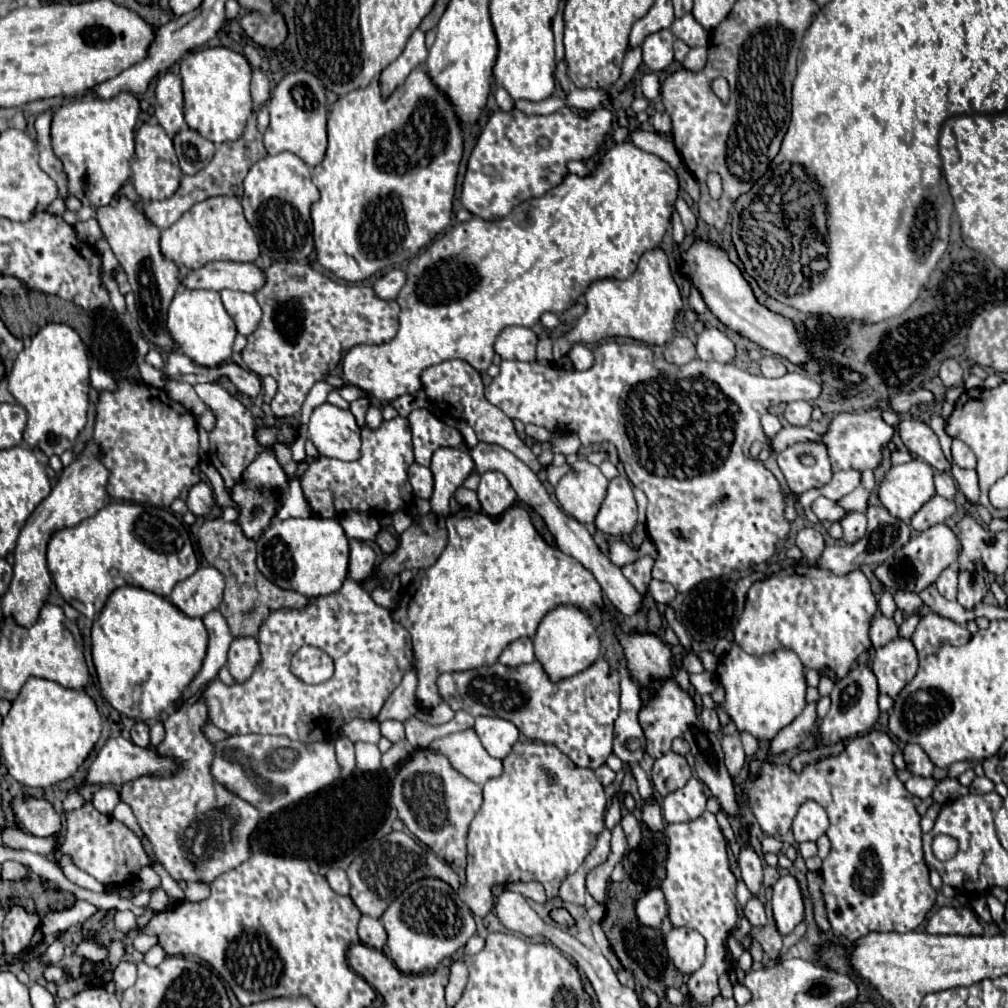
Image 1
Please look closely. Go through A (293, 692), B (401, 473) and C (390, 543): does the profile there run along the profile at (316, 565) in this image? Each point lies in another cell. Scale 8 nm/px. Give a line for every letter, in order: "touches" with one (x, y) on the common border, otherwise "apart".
A: touches (333, 592)
B: touches (342, 514)
C: touches (376, 535)

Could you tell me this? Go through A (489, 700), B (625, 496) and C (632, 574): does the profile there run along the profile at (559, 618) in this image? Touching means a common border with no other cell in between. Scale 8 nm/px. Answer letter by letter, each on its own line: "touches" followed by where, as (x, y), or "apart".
A: touches (564, 677)
B: apart
C: apart

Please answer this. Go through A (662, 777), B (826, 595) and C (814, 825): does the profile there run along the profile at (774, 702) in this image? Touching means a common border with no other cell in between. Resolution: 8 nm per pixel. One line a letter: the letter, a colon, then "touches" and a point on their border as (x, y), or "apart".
A: apart
B: touches (770, 652)
C: apart

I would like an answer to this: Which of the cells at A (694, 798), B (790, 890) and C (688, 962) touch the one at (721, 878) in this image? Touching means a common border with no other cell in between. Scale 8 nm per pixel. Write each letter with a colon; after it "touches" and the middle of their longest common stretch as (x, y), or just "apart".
A: touches (688, 821)
B: apart
C: touches (704, 945)

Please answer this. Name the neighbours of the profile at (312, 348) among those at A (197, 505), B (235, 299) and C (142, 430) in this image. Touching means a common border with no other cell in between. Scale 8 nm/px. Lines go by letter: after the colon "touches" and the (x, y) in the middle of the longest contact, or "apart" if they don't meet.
A: apart
B: touches (261, 313)
C: apart

